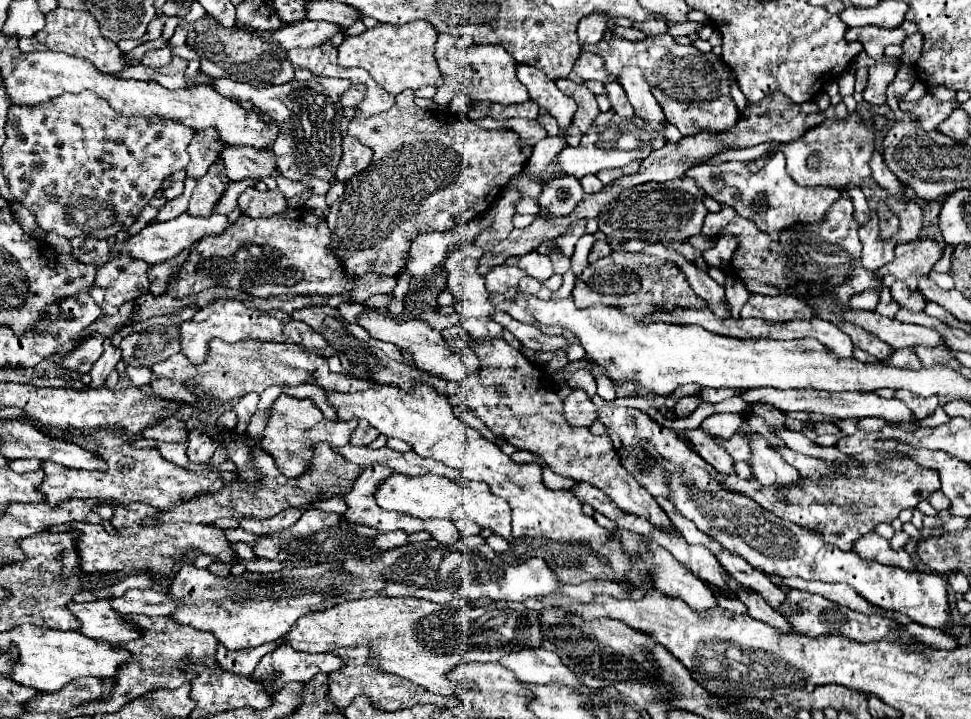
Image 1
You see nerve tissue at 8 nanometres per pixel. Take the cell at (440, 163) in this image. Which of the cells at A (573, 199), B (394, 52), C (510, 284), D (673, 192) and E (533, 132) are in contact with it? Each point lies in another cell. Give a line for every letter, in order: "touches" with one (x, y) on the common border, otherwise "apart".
A: apart
B: touches (403, 90)
C: apart
D: apart
E: touches (518, 138)

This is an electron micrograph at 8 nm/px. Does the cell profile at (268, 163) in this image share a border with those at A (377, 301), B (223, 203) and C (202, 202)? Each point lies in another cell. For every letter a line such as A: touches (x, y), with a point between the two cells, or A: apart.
A: apart
B: touches (246, 177)
C: touches (224, 169)

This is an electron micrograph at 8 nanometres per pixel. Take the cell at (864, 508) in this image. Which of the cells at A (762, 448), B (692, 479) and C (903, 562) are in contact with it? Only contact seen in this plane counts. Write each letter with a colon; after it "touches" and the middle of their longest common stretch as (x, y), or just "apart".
A: touches (775, 484)
B: touches (779, 516)
C: touches (858, 538)

